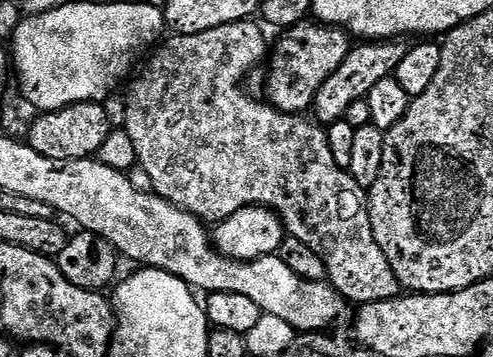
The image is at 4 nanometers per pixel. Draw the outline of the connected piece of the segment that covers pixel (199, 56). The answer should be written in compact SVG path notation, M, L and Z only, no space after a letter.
M254 19L238 20L237 22L229 22L225 26L217 26L213 30L205 30L201 34L172 35L171 40L164 39L154 49L153 55L155 57L151 61L149 61L150 59L146 61L146 64L148 63L147 69L143 73L140 71L130 81L130 84L132 83L131 89L125 92L127 102L125 129L133 140L138 167L143 168L148 182L151 183L149 185L150 191L154 195L160 196L162 200L168 200L171 204L176 204L182 212L193 214L198 220L204 221L211 226L219 224L222 220L228 220L233 214L237 214L237 210L257 207L270 208L282 220L286 235L301 238L301 242L305 242L305 246L309 246L309 250L316 252L325 262L329 283L343 297L344 301L351 303L352 300L352 305L358 306L397 298L401 294L399 279L397 274L393 274L393 266L389 266L389 258L385 258L385 250L381 250L381 246L377 246L377 238L373 238L368 189L360 186L346 168L337 166L337 158L333 158L333 150L329 150L329 138L326 131L314 119L308 118L306 115L294 112L279 112L276 108L272 108L266 99L259 97L258 100L257 97L250 96L247 93L247 75L262 60L264 63L269 56L269 40L267 44L266 38L263 37L262 30L264 31L264 29L258 23L255 25L255 23Z

